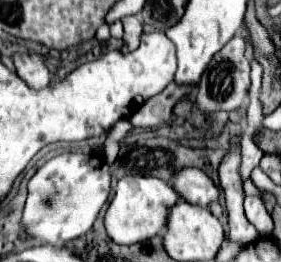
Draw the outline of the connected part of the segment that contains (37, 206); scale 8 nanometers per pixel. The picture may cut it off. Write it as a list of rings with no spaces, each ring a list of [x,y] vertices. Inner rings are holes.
[[[64,152],[36,170],[28,182],[28,198],[22,212],[22,230],[30,238],[58,246],[86,234],[110,194],[110,172],[102,154]]]

